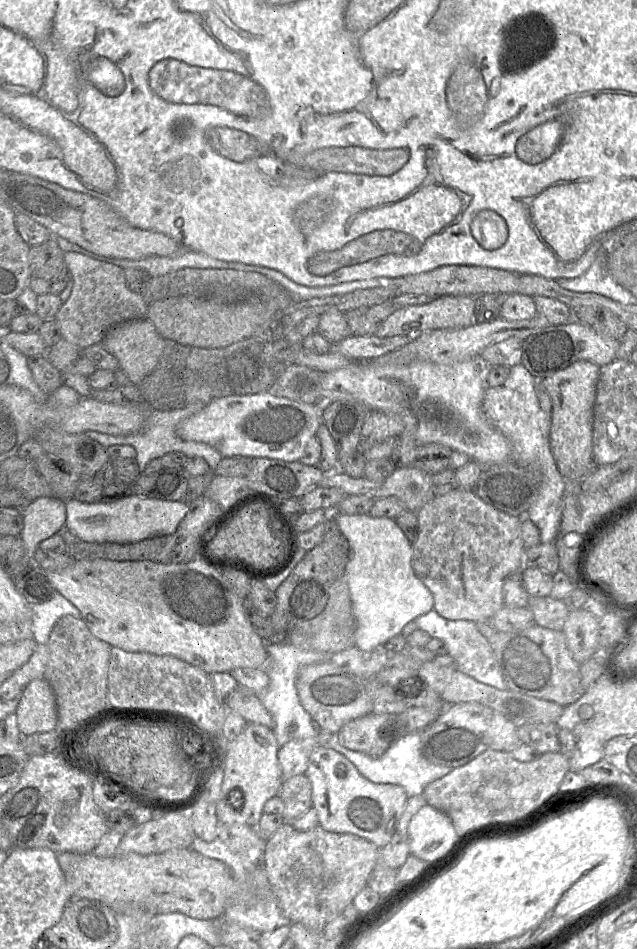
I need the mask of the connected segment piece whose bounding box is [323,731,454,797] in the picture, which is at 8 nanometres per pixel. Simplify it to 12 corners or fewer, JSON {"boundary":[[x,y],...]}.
{"boundary":[[421,731],[410,732],[379,757],[323,744],[343,754],[371,782],[399,785],[407,797],[454,769],[421,754]]}

